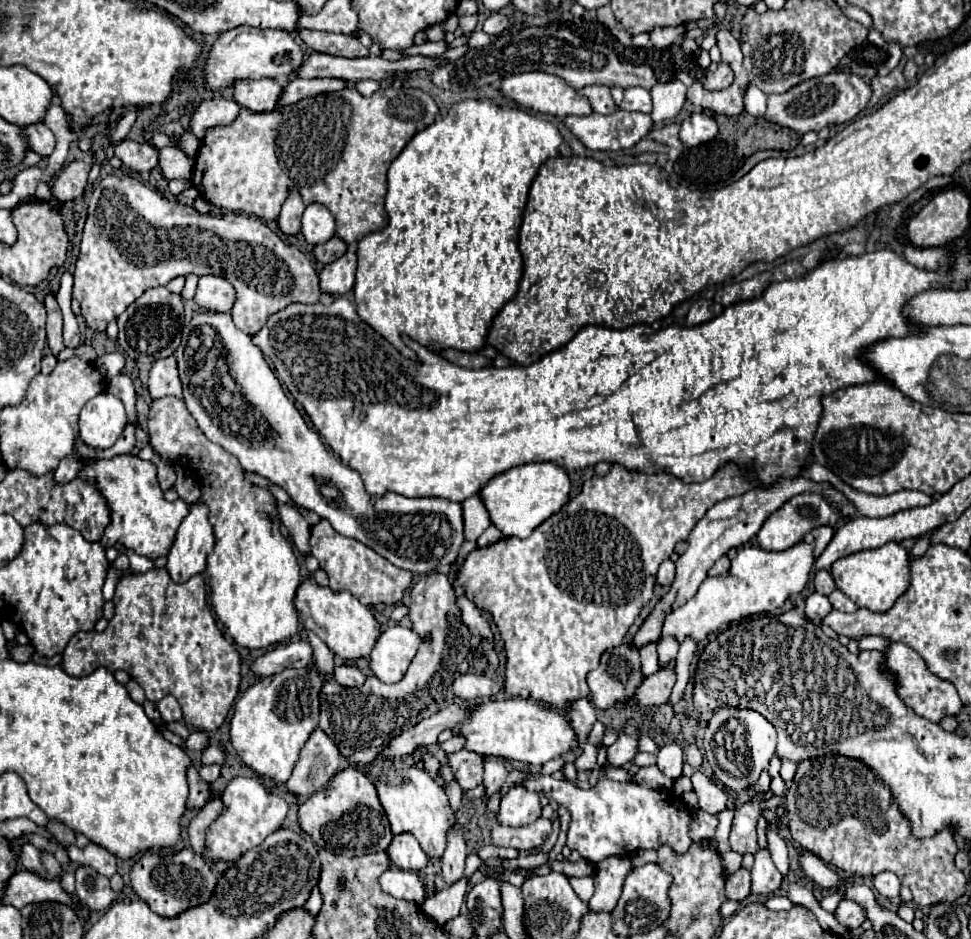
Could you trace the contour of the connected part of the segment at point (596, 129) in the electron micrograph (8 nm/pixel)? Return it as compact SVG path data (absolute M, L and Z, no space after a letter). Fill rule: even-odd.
M642 112L566 116L564 126L590 150L632 148L652 130L652 118Z

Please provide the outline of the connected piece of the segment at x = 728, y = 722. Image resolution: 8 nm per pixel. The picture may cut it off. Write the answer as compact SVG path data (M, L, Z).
M720 708L712 714L702 742L714 778L728 790L738 792L754 786L762 770L768 770L770 758L776 752L776 728L754 710Z

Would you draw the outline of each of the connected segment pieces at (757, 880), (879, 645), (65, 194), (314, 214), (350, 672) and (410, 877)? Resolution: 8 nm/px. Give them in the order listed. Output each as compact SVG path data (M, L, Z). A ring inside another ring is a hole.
M762 816L758 820L758 838L760 838L760 852L754 856L754 868L752 868L752 894L756 896L768 896L774 894L780 888L782 876L778 872L778 868L774 866L770 852L766 848L766 836L764 836L764 828L766 828L768 820Z
M864 636L858 640L860 642L860 650L888 650L890 648L890 640L888 638L882 638L882 636Z
M80 160L68 162L62 168L62 172L56 176L52 184L52 194L62 202L82 198L88 186L88 172L90 172L90 166L86 162L80 162Z
M308 204L302 214L302 234L314 246L328 242L336 234L334 216L322 204Z
M336 666L336 672L334 672L334 680L340 684L340 686L346 686L346 688L356 688L356 686L362 686L366 676L356 668L356 666Z
M394 866L394 870L382 872L380 886L382 886L384 892L388 892L395 898L410 900L410 902L416 902L416 904L422 904L424 898L426 898L418 875L413 871L400 870L396 866Z

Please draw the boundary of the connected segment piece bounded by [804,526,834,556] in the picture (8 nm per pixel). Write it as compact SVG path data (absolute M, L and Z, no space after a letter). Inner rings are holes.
M818 526L818 528L810 530L810 532L804 536L804 540L814 546L814 552L816 552L816 556L818 556L818 554L828 546L828 542L832 540L832 534L834 534L834 526Z

